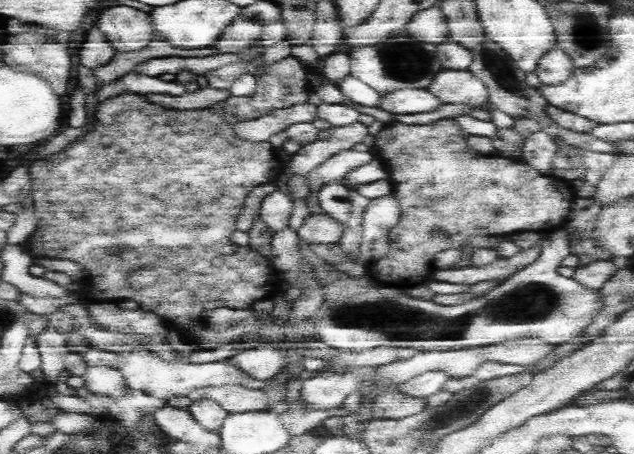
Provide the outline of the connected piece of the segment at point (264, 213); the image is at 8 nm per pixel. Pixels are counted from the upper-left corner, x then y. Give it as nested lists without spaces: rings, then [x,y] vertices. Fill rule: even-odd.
[[[274,191],[272,195],[268,195],[264,199],[262,209],[260,209],[260,217],[270,231],[280,233],[290,227],[290,215],[292,215],[290,203],[292,201],[282,191]]]

